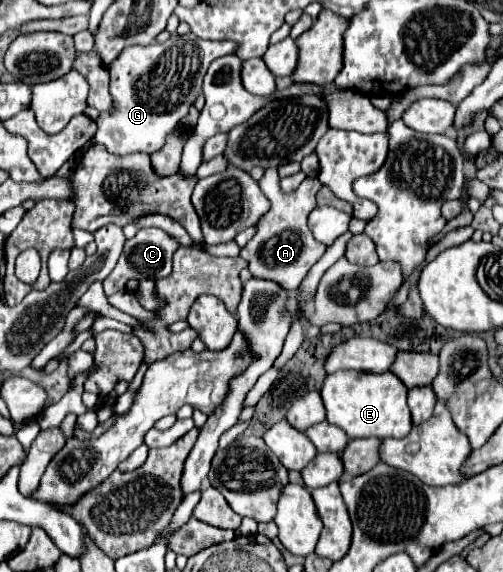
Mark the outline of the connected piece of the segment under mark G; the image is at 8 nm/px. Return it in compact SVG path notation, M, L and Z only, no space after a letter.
M195 34L171 36L165 44L129 46L109 66L113 110L99 114L95 142L105 146L111 154L123 156L131 152L153 154L165 144L165 136L173 132L175 124L187 116L189 104L199 96L203 76L209 64L225 54L231 54L235 44L229 40L207 42Z

